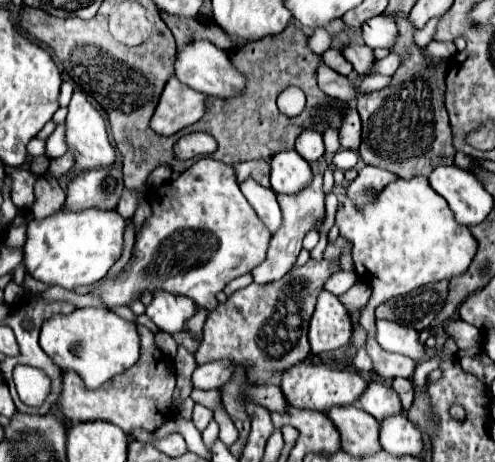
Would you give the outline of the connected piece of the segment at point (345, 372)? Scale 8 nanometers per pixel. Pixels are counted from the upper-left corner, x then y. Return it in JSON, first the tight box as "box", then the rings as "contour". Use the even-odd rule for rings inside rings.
{"box":[280,361,366,413],"contour":[[[302,361],[288,371],[284,371],[280,389],[286,397],[286,401],[292,407],[298,409],[314,409],[326,413],[334,405],[352,405],[366,389],[366,379],[360,377],[360,373],[352,369],[338,369],[326,363],[314,363],[314,361]]]}

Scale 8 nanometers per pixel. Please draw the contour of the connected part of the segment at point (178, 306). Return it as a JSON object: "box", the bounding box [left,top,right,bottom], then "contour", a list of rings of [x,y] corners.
{"box":[146,291,196,333],"contour":[[[154,291],[146,315],[166,333],[178,333],[184,329],[188,317],[194,315],[196,303],[184,295],[172,295],[168,291]]]}

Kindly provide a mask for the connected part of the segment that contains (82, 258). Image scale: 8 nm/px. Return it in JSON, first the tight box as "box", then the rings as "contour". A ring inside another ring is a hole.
{"box":[24,207,128,289],"contour":[[[64,207],[42,221],[30,221],[28,239],[24,243],[26,271],[44,283],[64,289],[90,285],[102,279],[114,261],[120,259],[126,227],[128,219],[118,211],[104,211],[98,207],[84,211],[70,211]]]}

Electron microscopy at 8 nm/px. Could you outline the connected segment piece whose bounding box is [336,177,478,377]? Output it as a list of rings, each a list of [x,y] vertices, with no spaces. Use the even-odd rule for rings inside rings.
[[[426,177],[396,179],[388,183],[388,187],[384,187],[372,203],[368,203],[368,207],[356,207],[352,199],[346,199],[342,209],[336,213],[336,223],[340,227],[340,235],[354,243],[352,257],[358,279],[372,287],[362,327],[370,333],[368,355],[374,361],[374,371],[382,377],[412,377],[416,361],[400,354],[386,353],[376,343],[372,309],[396,295],[418,289],[420,285],[452,279],[464,273],[478,243],[466,225],[456,223],[452,209],[444,203],[442,195],[432,191]]]

